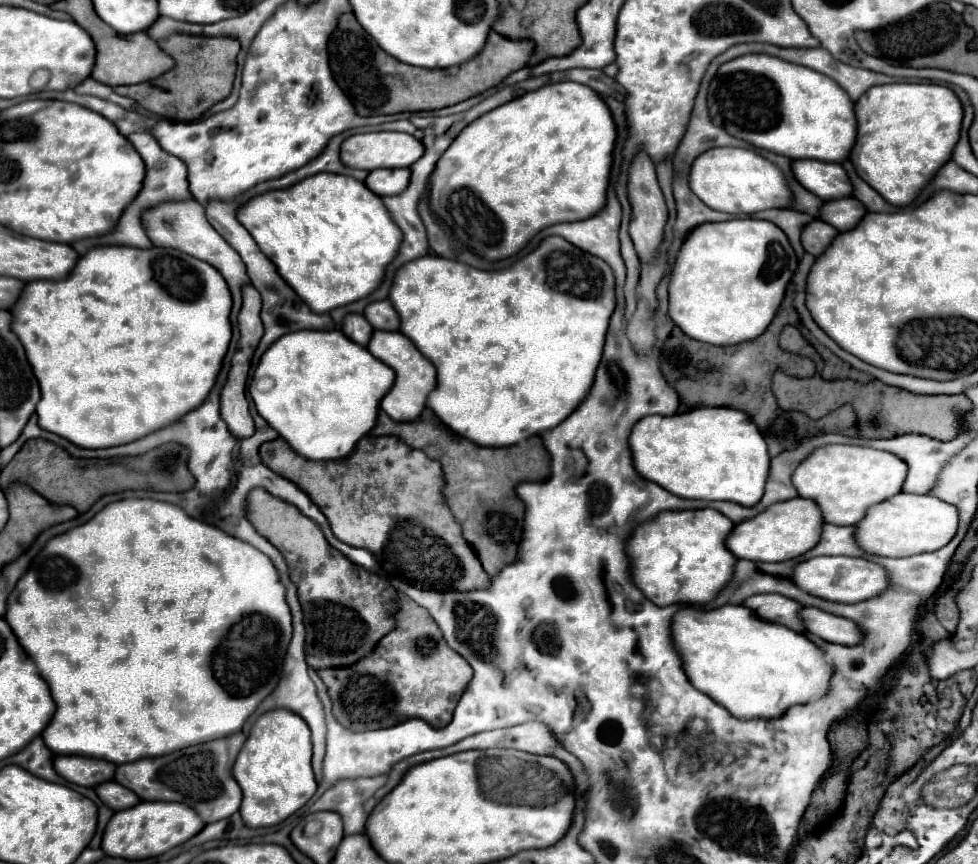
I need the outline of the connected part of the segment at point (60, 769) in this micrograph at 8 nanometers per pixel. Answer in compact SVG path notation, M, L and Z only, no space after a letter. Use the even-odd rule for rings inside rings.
M54 757L54 769L70 783L82 787L98 787L114 779L116 765L92 757Z

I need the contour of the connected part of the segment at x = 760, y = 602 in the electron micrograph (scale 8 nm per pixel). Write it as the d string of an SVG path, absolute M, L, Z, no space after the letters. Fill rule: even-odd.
M754 595L754 597L748 597L744 605L750 607L764 621L786 625L796 633L806 633L806 627L800 617L800 611L804 609L804 605L800 605L794 599L788 599L784 595Z

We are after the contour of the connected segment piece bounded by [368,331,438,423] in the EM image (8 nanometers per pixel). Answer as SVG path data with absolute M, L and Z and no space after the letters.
M374 331L374 337L370 339L368 351L380 359L382 363L386 363L388 367L392 367L396 371L396 381L392 385L392 389L388 391L388 395L382 399L380 407L394 419L394 421L416 421L422 411L426 409L426 399L428 395L436 389L436 367L430 365L430 361L418 353L418 349L414 347L414 343L402 335L402 333L378 333Z

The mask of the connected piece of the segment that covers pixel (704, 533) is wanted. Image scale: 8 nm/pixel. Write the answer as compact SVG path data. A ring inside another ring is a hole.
M714 509L696 511L666 511L650 523L642 523L634 529L628 541L628 557L632 561L632 579L638 589L658 607L684 603L684 605L706 605L732 581L736 557L726 549L726 537L734 529L734 523Z

